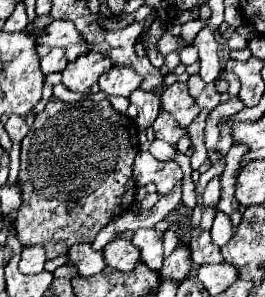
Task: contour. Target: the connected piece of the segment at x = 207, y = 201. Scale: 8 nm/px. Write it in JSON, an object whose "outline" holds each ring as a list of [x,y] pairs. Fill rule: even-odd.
{"outline":[[[215,177],[209,181],[209,185],[203,191],[203,205],[215,207],[219,201],[219,193],[221,193],[221,183],[219,183],[219,177]]]}

